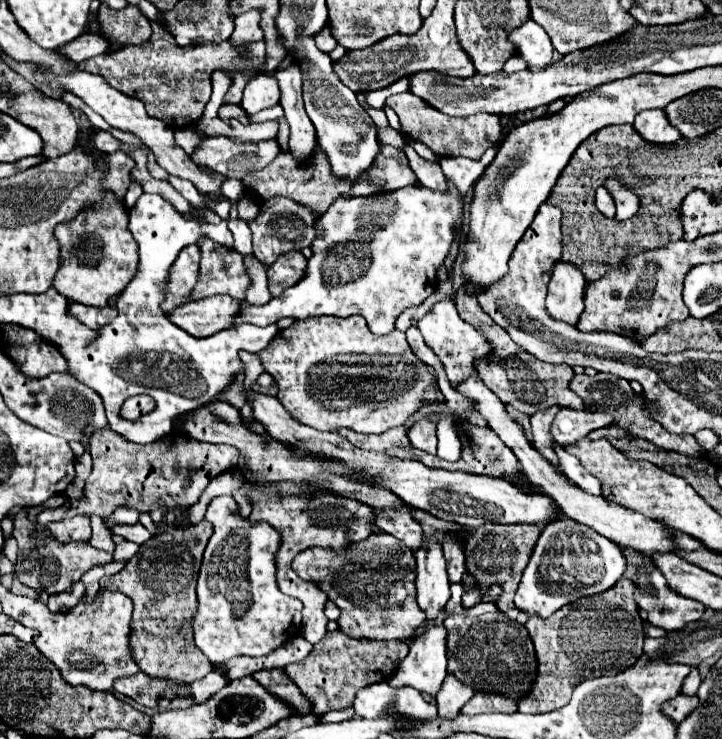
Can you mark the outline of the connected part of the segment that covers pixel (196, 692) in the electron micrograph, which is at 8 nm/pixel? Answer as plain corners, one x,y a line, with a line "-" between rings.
213,669
207,677
203,677
201,681
195,681
191,683
191,697
195,699
195,703
203,703
205,699
209,699
211,695
215,695
217,691
221,691
227,683
227,677
223,675
223,671
217,671

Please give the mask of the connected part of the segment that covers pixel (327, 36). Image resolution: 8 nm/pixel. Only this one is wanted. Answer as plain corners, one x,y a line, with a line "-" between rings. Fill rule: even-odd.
325,25
323,27
323,31
319,31
319,35
315,35
315,43
317,43
317,47
323,51
323,53
331,53
331,49
335,47
335,39
333,39
333,35
331,35
331,31
329,31
329,27

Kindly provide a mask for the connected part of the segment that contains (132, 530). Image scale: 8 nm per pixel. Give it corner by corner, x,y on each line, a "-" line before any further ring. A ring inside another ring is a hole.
135,523
135,525
119,525
119,527
113,527
111,533
115,535
121,535
129,541
135,541
137,545
143,545
145,541
149,541
153,535
141,525
141,523

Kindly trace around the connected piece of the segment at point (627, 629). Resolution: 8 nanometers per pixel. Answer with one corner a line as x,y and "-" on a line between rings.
619,579
611,591
579,599
555,611
551,617
543,619
533,615
525,627
533,639
539,673
531,693
521,699
521,713
547,713
563,707
571,699
571,691
583,679
615,675
631,667
643,653
645,641
645,621
639,615
639,607
633,599
633,583
629,579

